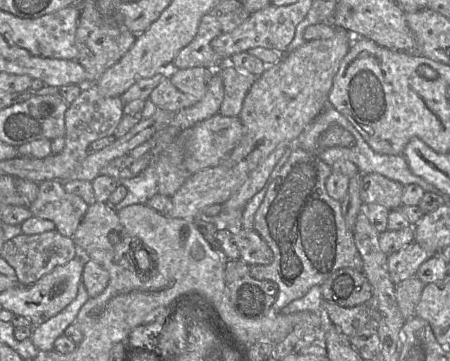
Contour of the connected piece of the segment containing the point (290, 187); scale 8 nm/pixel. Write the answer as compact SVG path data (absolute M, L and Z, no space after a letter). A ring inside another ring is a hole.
M301 148L293 150L277 177L269 184L266 194L254 217L255 231L267 242L273 253L269 265L251 265L250 275L256 280L266 280L277 285L277 297L271 307L278 314L291 302L302 298L313 286L323 284L335 271L351 268L362 272L363 260L355 245L353 231L344 220L341 203L330 197L326 181L332 167L320 159L317 152Z

